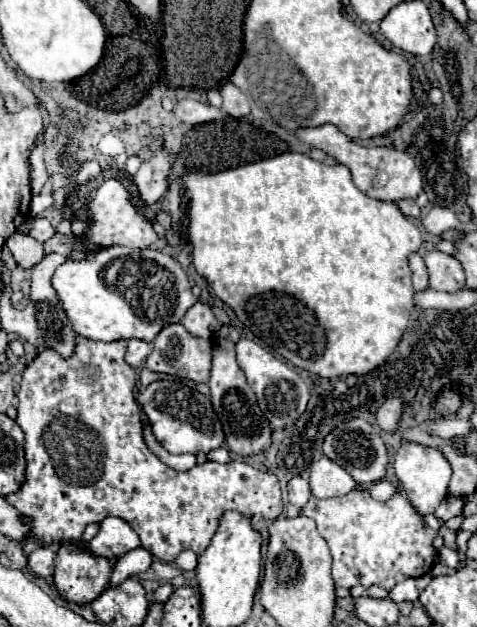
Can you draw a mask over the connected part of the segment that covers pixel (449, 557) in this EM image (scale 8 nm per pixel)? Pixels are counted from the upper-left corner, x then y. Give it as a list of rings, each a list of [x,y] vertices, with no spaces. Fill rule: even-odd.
[[[442,547],[438,551],[438,561],[448,565],[448,567],[458,567],[460,565],[460,559],[458,559],[458,553],[454,549],[448,549],[448,547]]]

